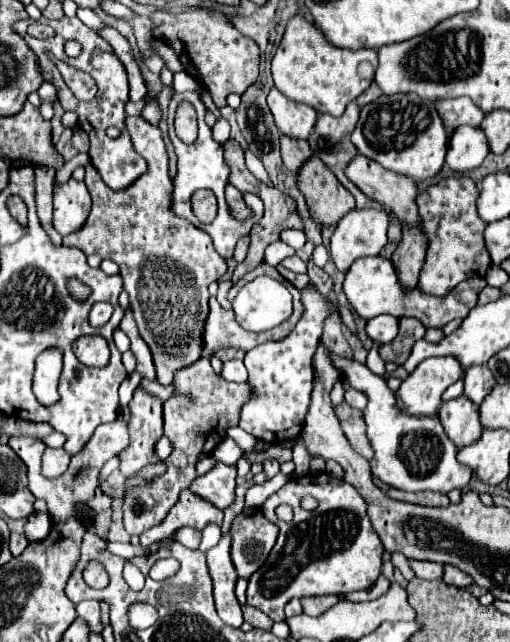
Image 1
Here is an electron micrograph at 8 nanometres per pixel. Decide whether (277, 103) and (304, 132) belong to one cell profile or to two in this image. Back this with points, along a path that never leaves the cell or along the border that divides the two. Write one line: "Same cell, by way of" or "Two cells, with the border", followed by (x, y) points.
Same cell, by way of (289, 118)

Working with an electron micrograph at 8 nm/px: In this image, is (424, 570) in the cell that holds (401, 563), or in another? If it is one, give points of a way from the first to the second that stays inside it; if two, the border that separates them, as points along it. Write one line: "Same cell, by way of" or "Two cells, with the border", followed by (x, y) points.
Two cells, with the border (410, 560), (410, 568), (412, 568), (412, 570), (414, 570), (414, 572), (416, 573), (416, 577)

